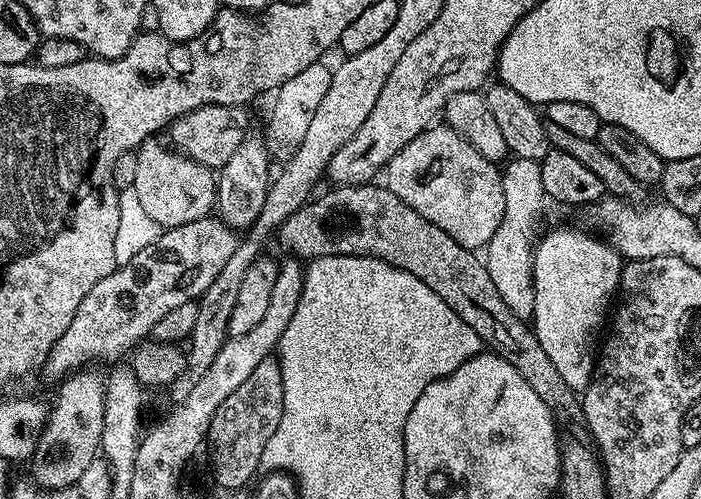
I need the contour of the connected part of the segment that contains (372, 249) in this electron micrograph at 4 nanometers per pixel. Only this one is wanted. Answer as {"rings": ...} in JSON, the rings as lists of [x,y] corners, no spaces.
{"rings":[[[373,182],[332,186],[329,187],[329,192],[322,193],[320,197],[317,195],[311,203],[303,204],[279,226],[278,240],[280,236],[281,250],[289,257],[299,258],[304,262],[318,256],[376,256],[390,266],[398,266],[414,274],[414,278],[422,278],[422,282],[426,282],[426,286],[430,286],[430,290],[434,290],[434,294],[438,294],[438,298],[442,298],[442,302],[446,302],[446,306],[450,306],[450,310],[454,310],[454,314],[458,314],[458,318],[462,318],[462,322],[466,322],[466,326],[470,326],[470,330],[478,334],[481,345],[491,355],[502,357],[506,363],[514,366],[518,374],[522,374],[522,378],[526,378],[526,382],[530,382],[530,386],[534,386],[534,394],[538,394],[538,398],[542,398],[542,402],[546,402],[546,406],[552,409],[553,413],[561,417],[579,417],[582,404],[577,393],[566,384],[561,374],[558,374],[557,367],[542,350],[533,329],[520,320],[514,314],[514,310],[506,306],[506,302],[502,302],[502,297],[486,270],[484,260],[476,257],[479,255],[473,249],[454,242],[454,238],[450,238],[446,230],[438,230],[434,222],[426,222],[426,218],[422,218],[418,210],[406,206],[406,202],[398,198],[398,194],[394,194],[386,186],[380,185],[379,188],[378,185],[379,183]]]}

